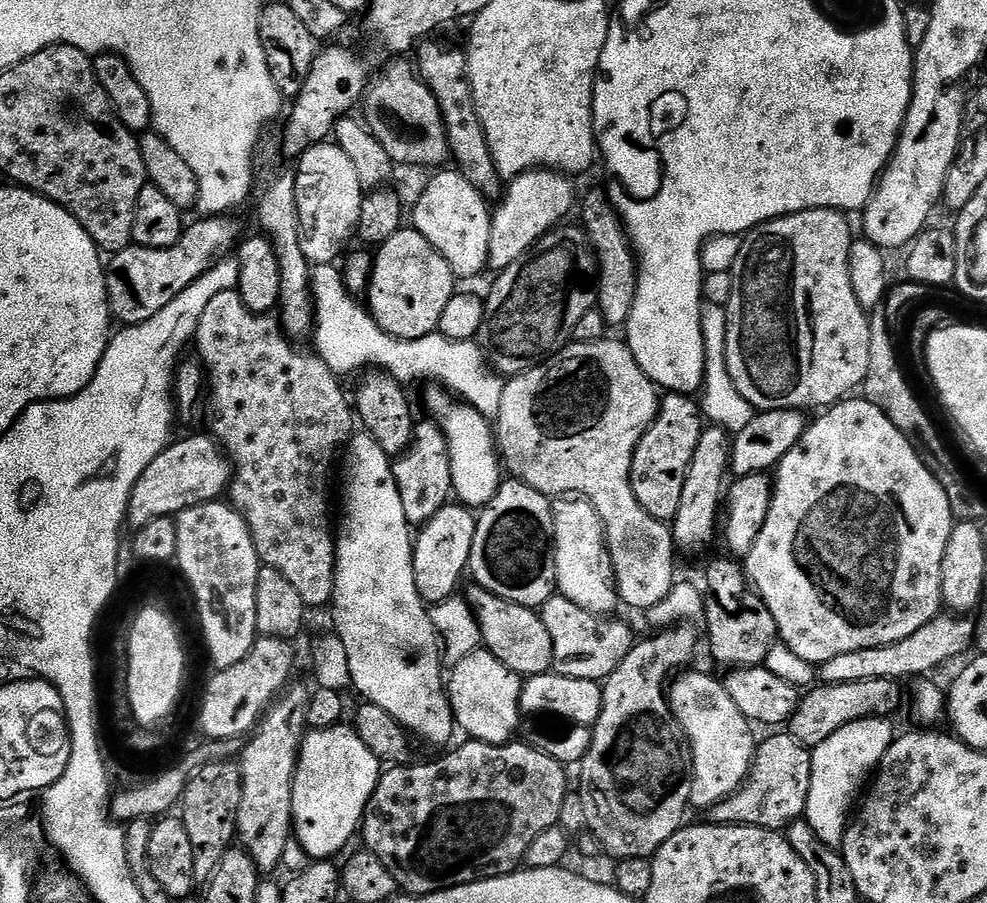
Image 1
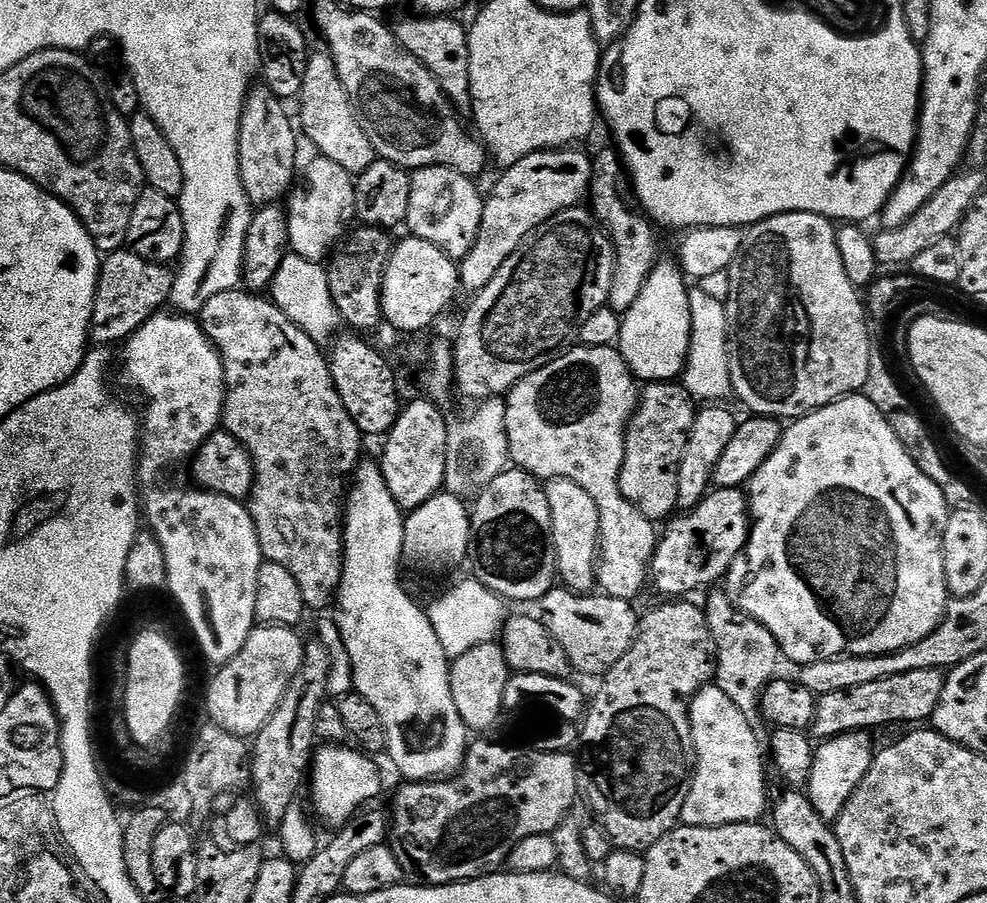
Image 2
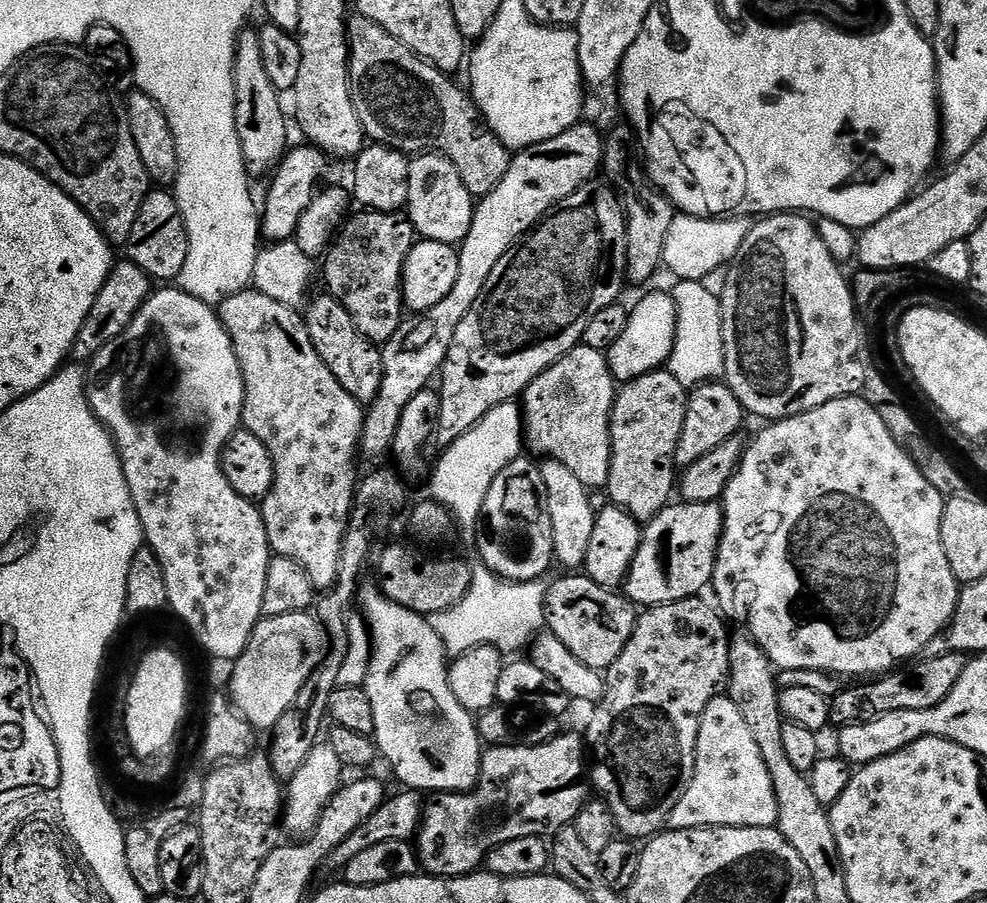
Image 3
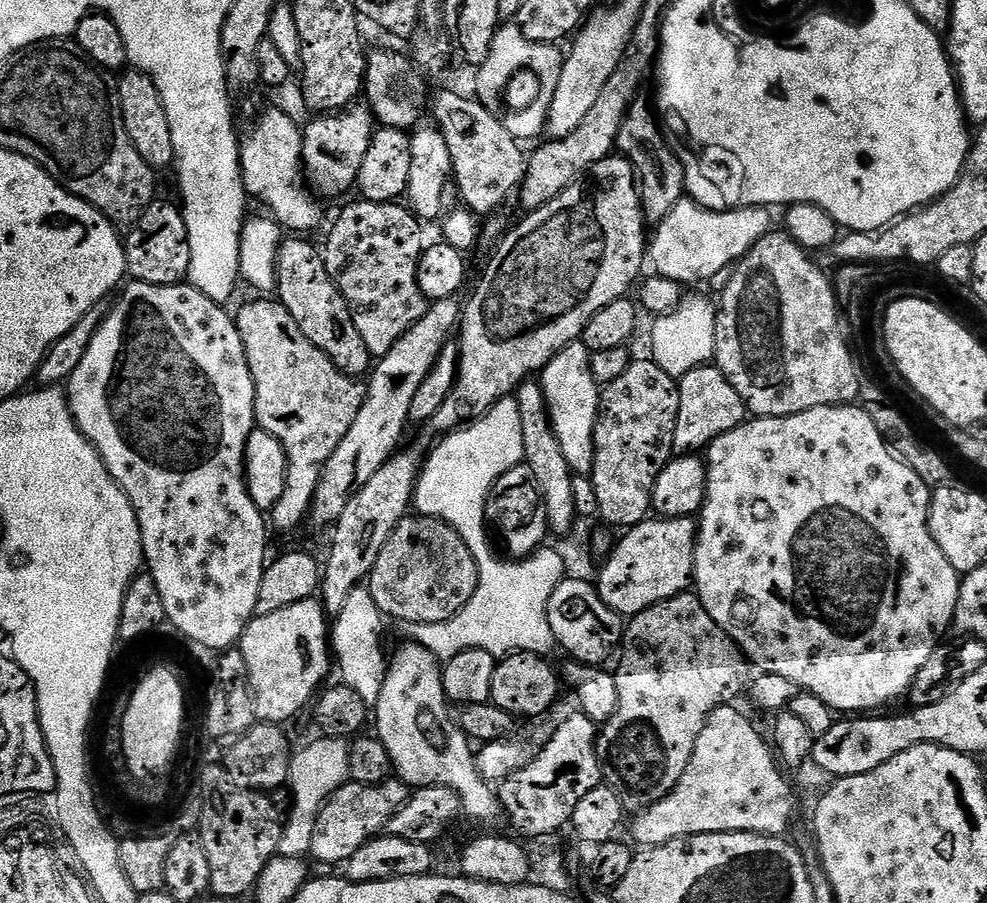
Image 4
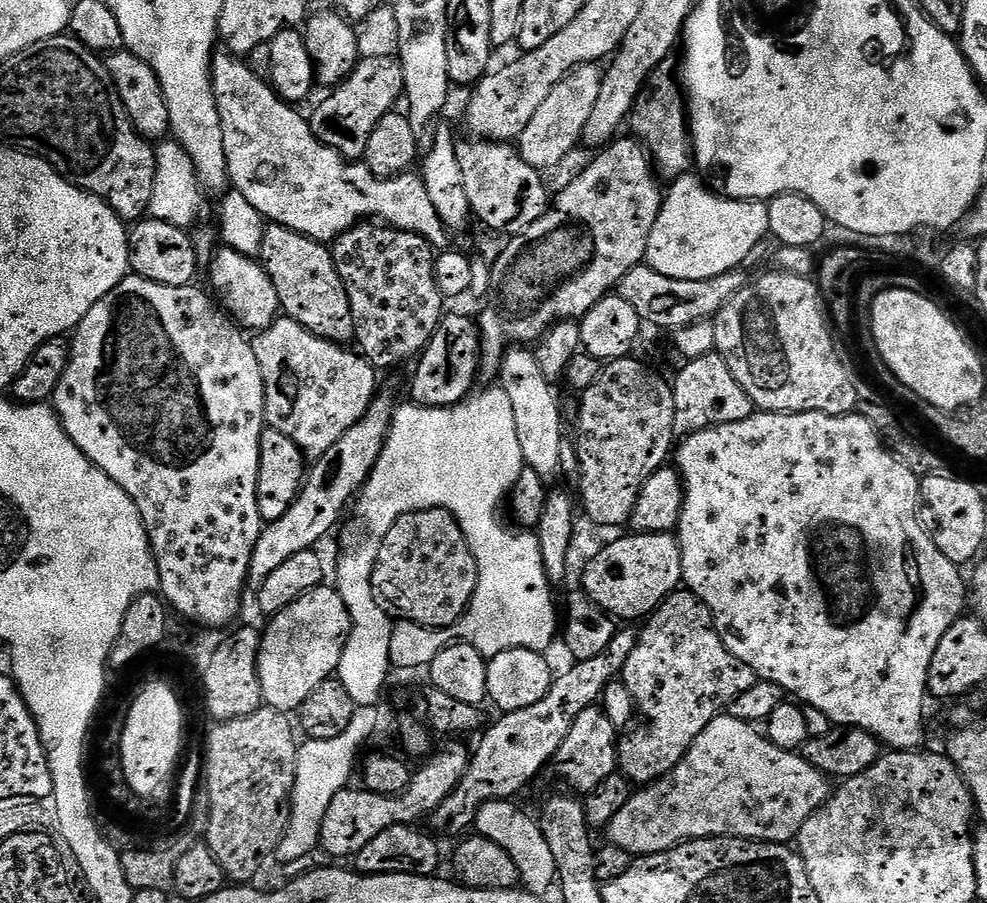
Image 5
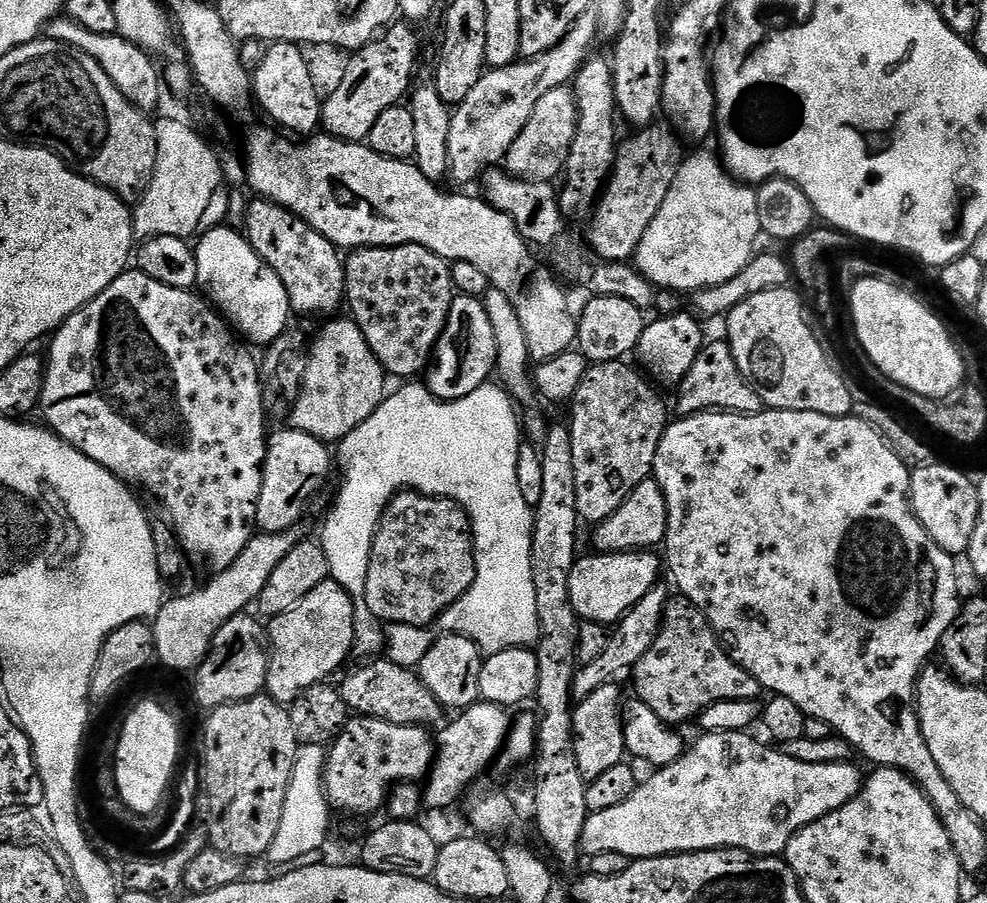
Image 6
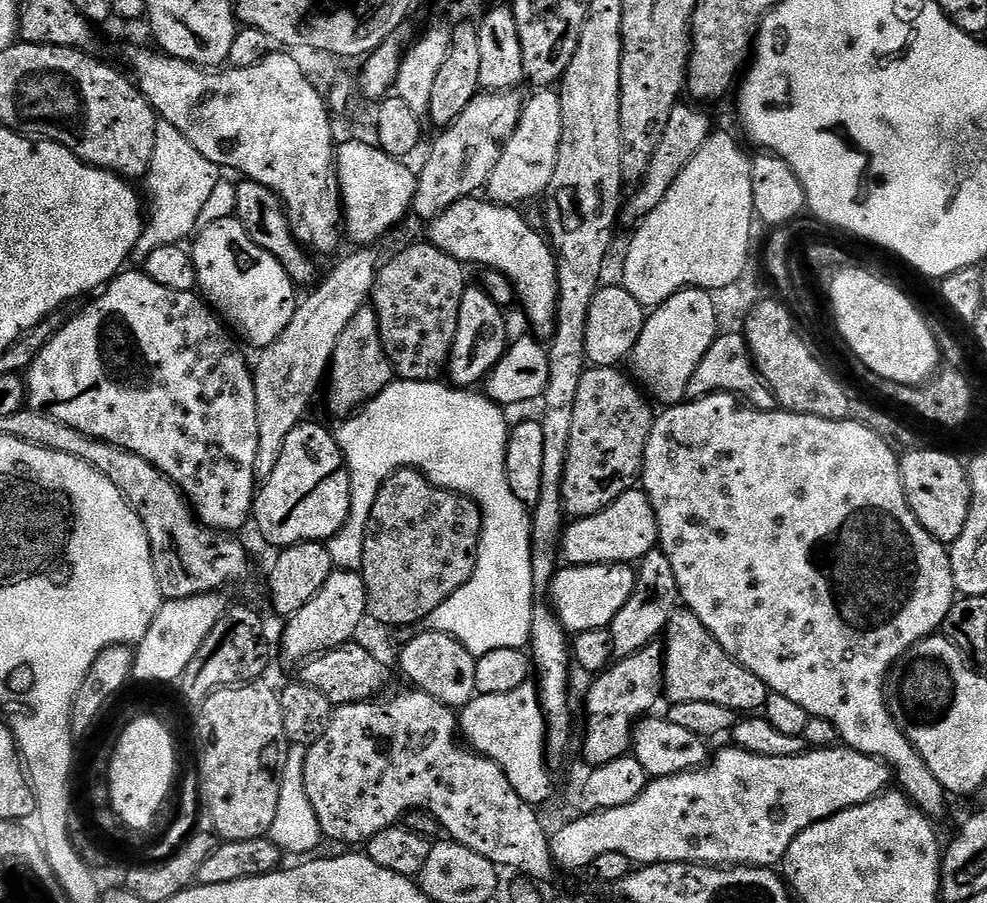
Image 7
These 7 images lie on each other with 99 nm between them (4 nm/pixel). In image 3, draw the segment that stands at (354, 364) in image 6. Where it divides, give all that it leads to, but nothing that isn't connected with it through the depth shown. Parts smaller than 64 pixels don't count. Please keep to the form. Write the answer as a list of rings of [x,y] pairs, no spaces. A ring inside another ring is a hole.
[[[245,290],[223,300],[218,305],[218,311],[222,326],[232,339],[232,345],[236,351],[236,357],[240,363],[242,378],[244,379],[243,427],[265,443],[266,450],[270,450],[270,456],[274,462],[274,486],[270,490],[270,494],[266,494],[266,498],[259,505],[260,516],[266,526],[268,545],[272,547],[275,555],[282,558],[294,558],[294,562],[298,562],[298,566],[302,566],[302,570],[306,570],[306,574],[310,574],[310,582],[314,582],[317,593],[323,594],[338,582],[338,566],[342,562],[342,542],[346,538],[348,526],[352,522],[352,513],[358,491],[356,455],[359,457],[362,452],[360,439],[364,429],[365,409],[357,400],[350,398],[350,394],[346,394],[346,390],[342,390],[338,378],[334,378],[334,374],[330,374],[330,366],[326,366],[326,362],[322,362],[322,358],[318,358],[318,350],[314,350],[314,342],[310,342],[308,327],[304,325],[304,317],[297,309],[276,302],[257,290]]]

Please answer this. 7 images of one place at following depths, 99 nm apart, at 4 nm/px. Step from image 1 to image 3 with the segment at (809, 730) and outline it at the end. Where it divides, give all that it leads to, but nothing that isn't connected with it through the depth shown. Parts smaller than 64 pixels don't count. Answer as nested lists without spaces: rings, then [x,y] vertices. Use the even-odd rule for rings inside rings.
[[[947,652],[941,656],[917,659],[911,666],[893,670],[871,682],[857,683],[860,684],[857,688],[841,687],[840,693],[830,700],[831,723],[836,726],[861,724],[882,714],[894,714],[894,710],[930,710],[938,706],[938,702],[942,702],[942,698],[946,698],[950,690],[954,690],[968,661],[969,657],[965,653]],[[912,666],[913,668],[908,668]]]

